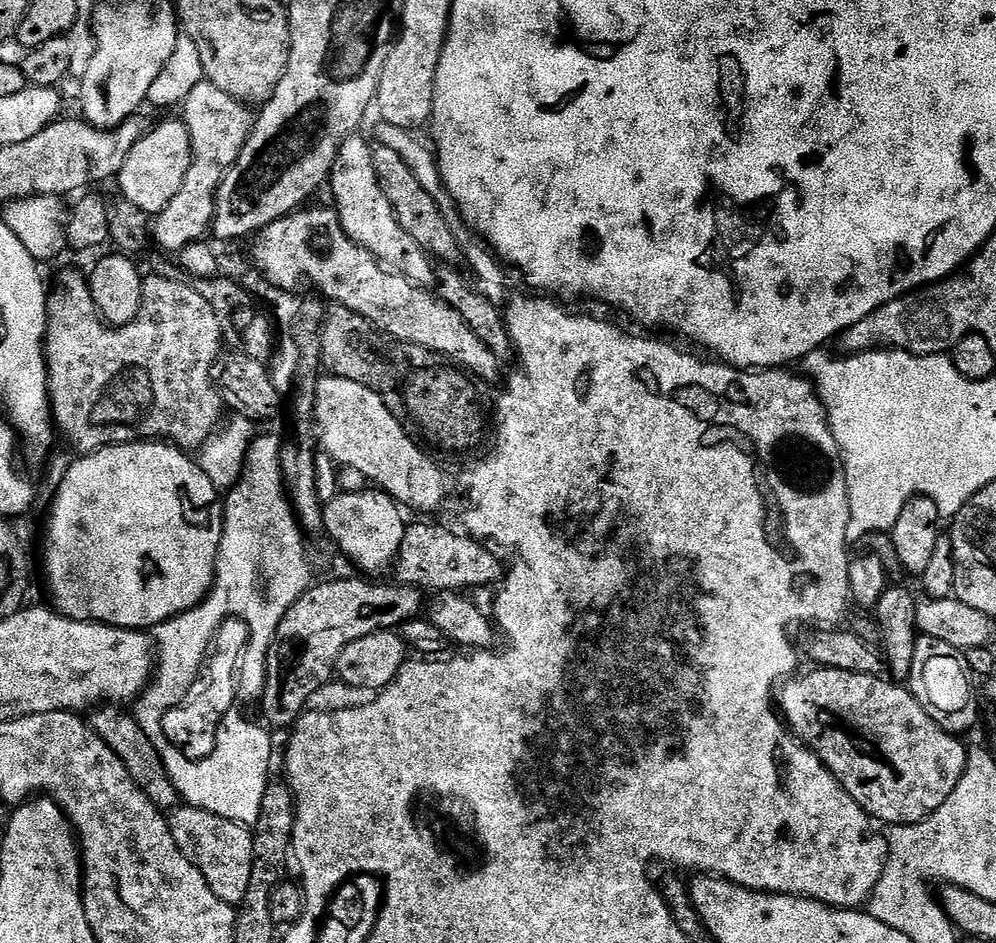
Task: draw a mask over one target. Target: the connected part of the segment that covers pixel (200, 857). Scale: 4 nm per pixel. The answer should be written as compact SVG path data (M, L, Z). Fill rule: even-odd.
M191 806L171 809L166 819L178 850L182 850L184 857L196 865L202 878L206 878L210 890L214 890L222 902L240 905L248 892L252 868L256 864L253 829L226 818L218 818L218 814L210 814L210 810Z

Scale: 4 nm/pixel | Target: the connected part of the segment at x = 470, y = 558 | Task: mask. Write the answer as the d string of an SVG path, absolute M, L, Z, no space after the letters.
M412 524L404 530L402 546L396 553L395 579L421 590L432 588L436 592L460 592L464 588L480 588L501 579L500 560L479 539L471 535L459 536L440 524Z

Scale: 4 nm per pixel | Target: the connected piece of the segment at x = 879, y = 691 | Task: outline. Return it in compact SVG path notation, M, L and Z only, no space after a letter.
M816 666L813 669L813 672L804 672L801 676L798 676L799 674L793 675L779 685L778 711L786 721L789 729L803 743L807 744L812 753L832 771L834 778L838 778L838 782L842 782L846 794L850 794L850 798L854 798L854 802L858 802L858 806L862 806L862 810L867 812L873 821L879 822L881 825L884 823L884 826L914 824L920 823L928 816L936 813L938 806L942 806L942 802L946 802L946 798L950 798L950 794L954 794L954 786L958 786L958 782L966 770L968 748L966 744L960 741L963 739L959 735L942 730L942 726L938 726L938 722L934 722L934 718L930 718L930 714L926 714L926 710L922 710L922 706L913 698L911 691L907 687L901 686L883 675L854 674L850 670L838 670L823 666Z

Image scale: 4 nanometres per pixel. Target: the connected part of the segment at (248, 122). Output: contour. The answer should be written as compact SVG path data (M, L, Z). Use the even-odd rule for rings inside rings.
M207 82L194 86L194 90L187 92L183 100L182 119L192 143L192 165L182 188L174 194L170 206L158 213L150 228L151 239L156 239L158 247L172 254L179 254L188 243L203 241L209 235L216 192L225 174L236 165L238 154L242 154L254 123L254 112L249 105Z

